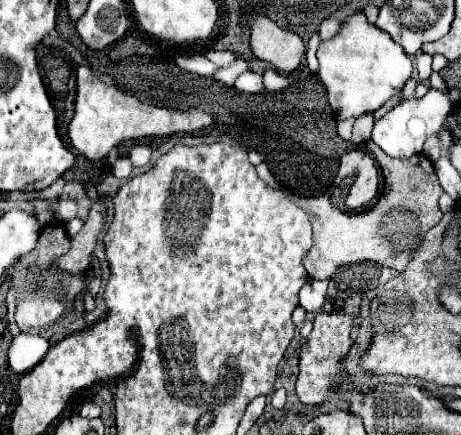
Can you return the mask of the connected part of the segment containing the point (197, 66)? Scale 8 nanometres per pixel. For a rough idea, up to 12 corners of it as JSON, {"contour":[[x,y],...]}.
{"contour":[[178,54],[176,64],[198,76],[212,76],[218,68],[202,54]]}

